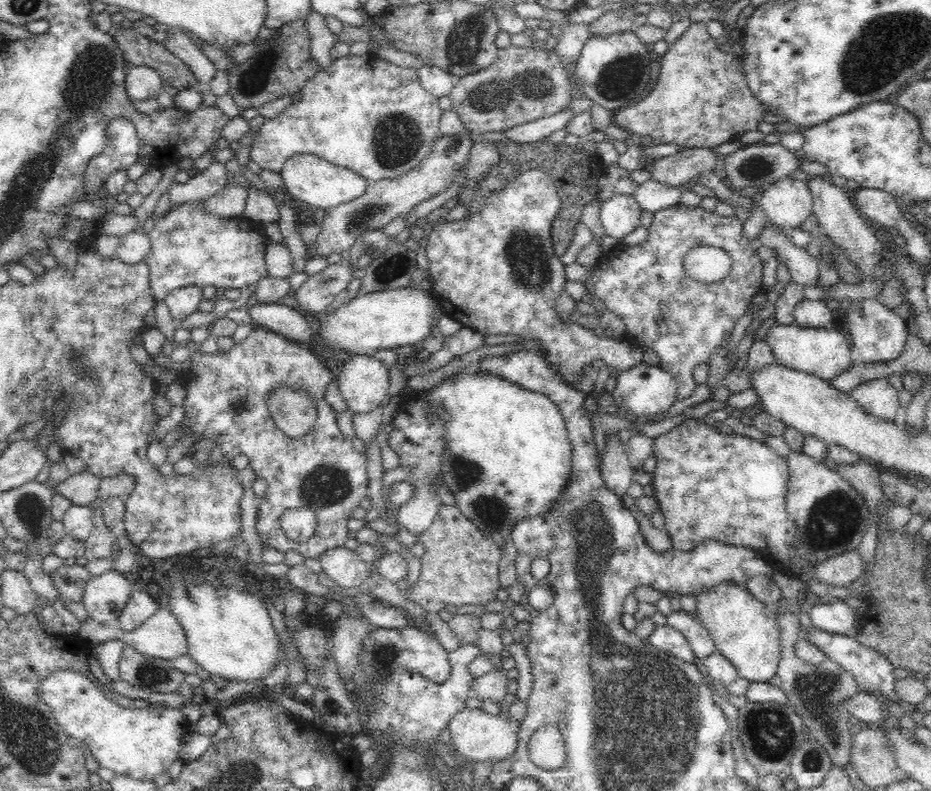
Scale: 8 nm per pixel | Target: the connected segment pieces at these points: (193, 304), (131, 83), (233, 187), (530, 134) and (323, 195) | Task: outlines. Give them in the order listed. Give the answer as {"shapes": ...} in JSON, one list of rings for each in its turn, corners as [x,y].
{"shapes":[[[[184,286],[177,288],[166,296],[165,304],[172,315],[174,330],[182,327],[182,321],[192,312],[199,310],[198,305],[203,299],[203,288],[199,286]]],[[[128,66],[125,86],[128,99],[132,102],[157,99],[157,95],[163,90],[158,72],[146,66]]],[[[226,184],[218,194],[202,201],[202,205],[214,216],[240,217],[246,208],[248,192],[242,184]]],[[[568,106],[564,110],[557,112],[554,116],[546,116],[540,120],[528,124],[520,124],[516,128],[506,128],[502,130],[506,139],[521,144],[533,144],[548,139],[554,132],[564,130],[577,114]]],[[[295,155],[292,156],[285,165],[285,168],[280,172],[285,186],[289,194],[298,200],[305,208],[320,208],[320,210],[330,210],[338,204],[356,200],[358,196],[362,196],[368,188],[368,180],[364,177],[347,170],[329,164],[322,158],[315,155]]]]}

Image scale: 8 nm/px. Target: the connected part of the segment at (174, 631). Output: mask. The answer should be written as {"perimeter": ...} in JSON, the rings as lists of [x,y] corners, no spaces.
{"perimeter":[[[158,608],[135,632],[124,632],[120,641],[144,656],[170,661],[188,655],[185,629],[167,608]]]}

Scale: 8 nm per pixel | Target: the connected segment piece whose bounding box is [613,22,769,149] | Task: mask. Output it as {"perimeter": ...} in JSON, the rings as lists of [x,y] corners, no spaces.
{"perimeter":[[[694,22],[676,43],[669,46],[661,63],[660,77],[652,92],[638,102],[628,105],[613,116],[613,122],[627,130],[635,138],[650,136],[659,144],[675,144],[681,149],[715,148],[726,142],[731,142],[744,132],[758,130],[768,110],[748,87],[743,72],[743,58],[731,52],[722,52],[707,32],[704,22]]]}

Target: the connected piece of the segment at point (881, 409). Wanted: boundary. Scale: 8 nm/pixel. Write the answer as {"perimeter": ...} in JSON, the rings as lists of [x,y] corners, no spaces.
{"perimeter":[[[885,378],[859,384],[849,394],[850,397],[854,397],[856,403],[860,404],[860,407],[878,419],[892,421],[900,407],[898,390],[894,389]]]}

